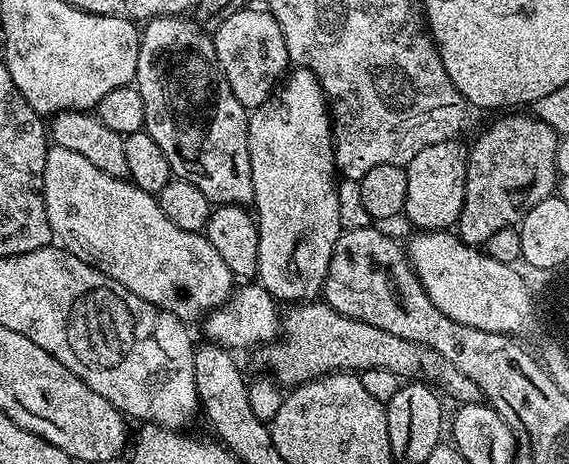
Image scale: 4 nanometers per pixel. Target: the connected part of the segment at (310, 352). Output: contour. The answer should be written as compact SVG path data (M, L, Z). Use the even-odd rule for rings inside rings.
M319 299L295 303L288 309L291 310L288 313L286 310L281 321L281 336L261 349L263 361L267 364L266 372L280 386L303 385L316 377L326 377L329 373L385 367L385 371L393 371L393 375L400 379L408 382L421 381L438 387L442 396L448 402L455 401L456 406L484 404L481 387L477 387L477 383L473 383L469 375L457 371L453 363L449 363L427 345L401 339L401 335L389 335L389 331L373 327L373 323L349 319L338 313L332 305Z

